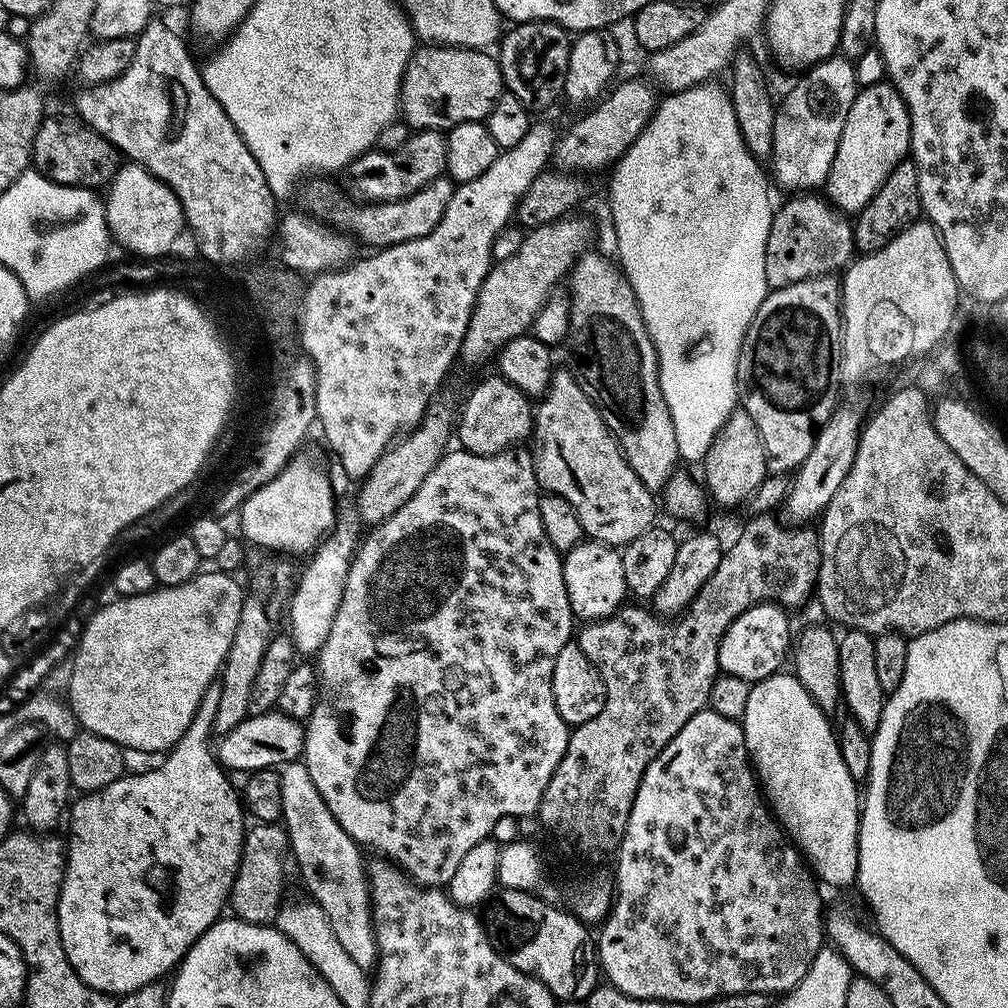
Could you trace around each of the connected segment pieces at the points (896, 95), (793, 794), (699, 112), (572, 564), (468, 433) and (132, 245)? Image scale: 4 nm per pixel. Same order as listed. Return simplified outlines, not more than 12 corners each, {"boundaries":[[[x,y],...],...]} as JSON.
{"boundaries":[[[891,82],[861,87],[823,191],[862,211],[912,147]],[[795,675],[751,685],[750,763],[821,885],[855,885],[862,796]],[[727,87],[611,169],[680,460],[738,408],[769,181]],[[585,539],[563,553],[580,622],[605,620],[629,595],[617,549]],[[499,374],[458,412],[459,447],[493,456],[534,432],[533,401]],[[140,164],[107,185],[108,235],[164,258],[185,231],[175,194]]]}

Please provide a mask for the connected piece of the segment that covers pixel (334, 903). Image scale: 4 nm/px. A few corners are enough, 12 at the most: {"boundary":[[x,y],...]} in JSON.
{"boundary":[[303,759],[279,769],[282,823],[307,895],[342,950],[376,967],[361,845]]}

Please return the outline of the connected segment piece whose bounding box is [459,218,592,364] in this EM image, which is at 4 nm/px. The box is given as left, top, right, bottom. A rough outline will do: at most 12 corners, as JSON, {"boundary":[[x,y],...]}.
{"boundary":[[587,222],[531,229],[489,268],[461,361],[531,329],[589,247]]}

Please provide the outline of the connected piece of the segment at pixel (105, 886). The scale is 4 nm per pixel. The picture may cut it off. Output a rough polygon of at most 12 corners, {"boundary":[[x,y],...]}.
{"boundary":[[219,679],[149,772],[71,805],[62,946],[159,981],[229,903]]}

